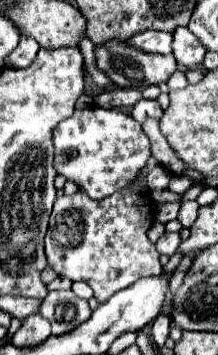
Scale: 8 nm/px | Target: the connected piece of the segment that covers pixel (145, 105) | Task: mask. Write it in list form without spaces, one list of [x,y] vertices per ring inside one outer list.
[[[143,99],[143,101],[139,101],[139,103],[131,109],[131,115],[133,115],[133,119],[135,119],[137,123],[143,125],[145,119],[161,119],[163,109],[159,107],[157,101],[147,101],[147,99]]]

